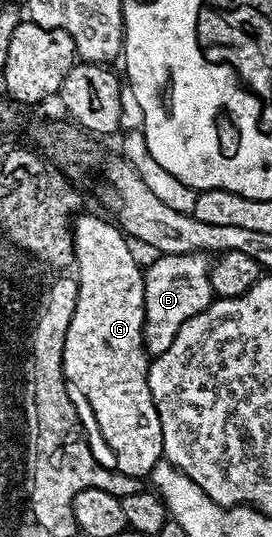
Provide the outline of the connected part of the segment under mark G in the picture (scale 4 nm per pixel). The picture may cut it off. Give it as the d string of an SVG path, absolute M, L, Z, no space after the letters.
M84 212L72 226L78 298L69 331L66 332L64 376L67 385L88 401L92 418L100 429L100 438L112 453L114 470L144 480L151 475L154 467L161 465L164 458L162 420L158 420L158 408L154 404L154 396L150 396L148 383L150 354L144 351L144 270L124 231L119 225L109 222L96 214Z

